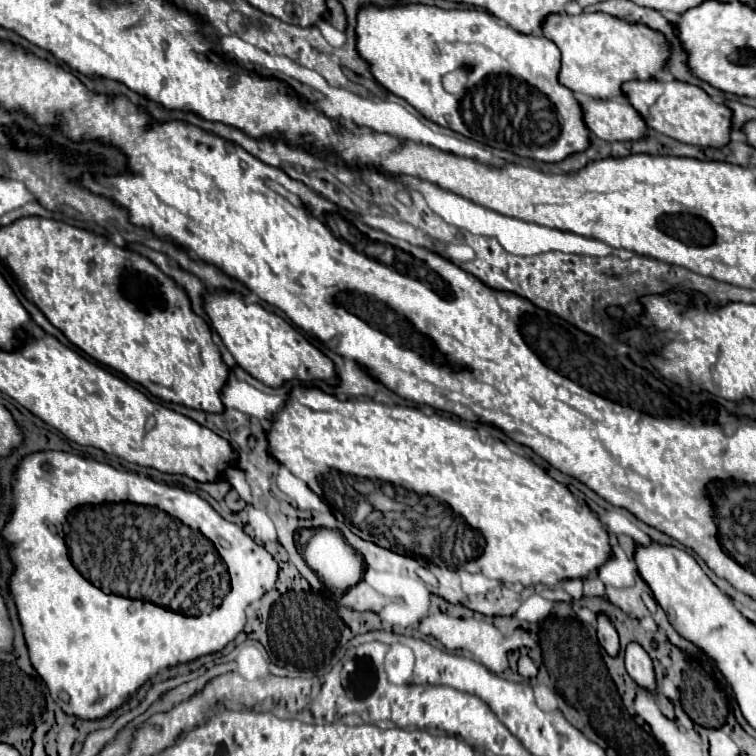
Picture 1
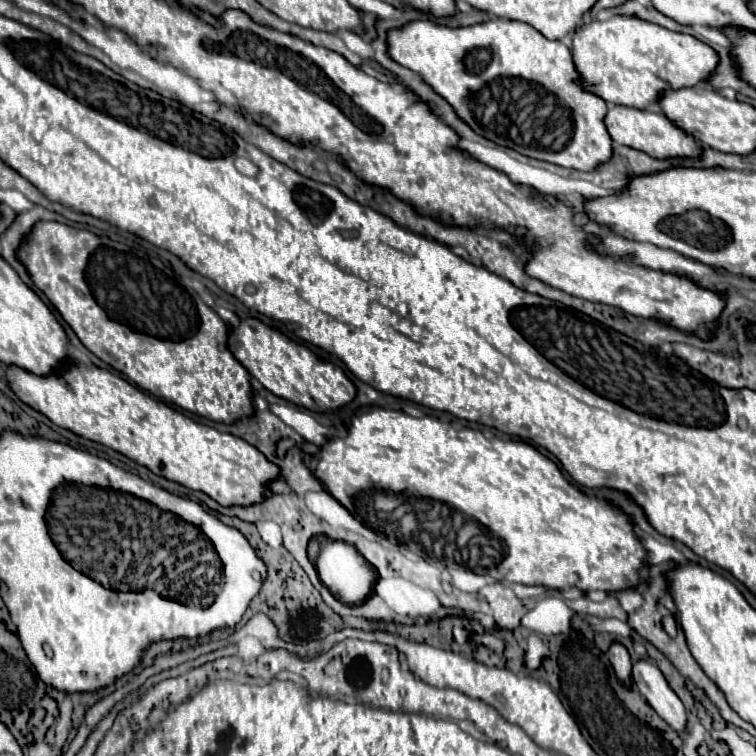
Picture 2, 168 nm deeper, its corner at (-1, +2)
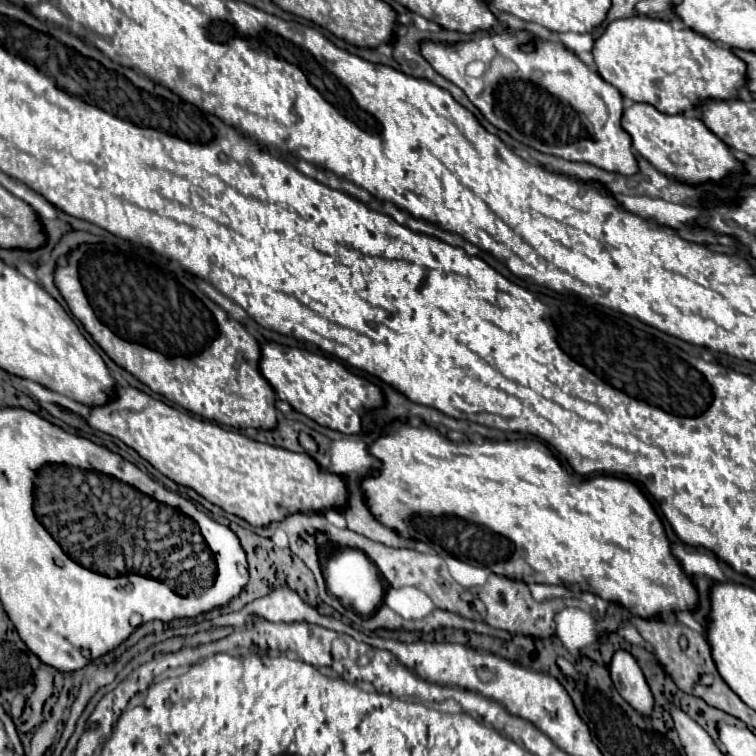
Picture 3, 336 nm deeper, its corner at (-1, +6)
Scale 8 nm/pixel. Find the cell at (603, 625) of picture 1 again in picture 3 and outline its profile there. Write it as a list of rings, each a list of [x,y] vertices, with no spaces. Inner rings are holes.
[[[619,649],[609,663],[609,671],[619,695],[629,701],[633,709],[643,715],[649,715],[653,709],[653,695],[635,659],[627,651]]]

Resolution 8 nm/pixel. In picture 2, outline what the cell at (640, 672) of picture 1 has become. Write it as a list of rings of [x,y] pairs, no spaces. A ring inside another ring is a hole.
[[[637,661],[633,665],[633,683],[671,729],[675,729],[677,733],[685,729],[687,723],[685,707],[681,699],[675,695],[675,691],[667,685],[657,665],[649,661]]]

